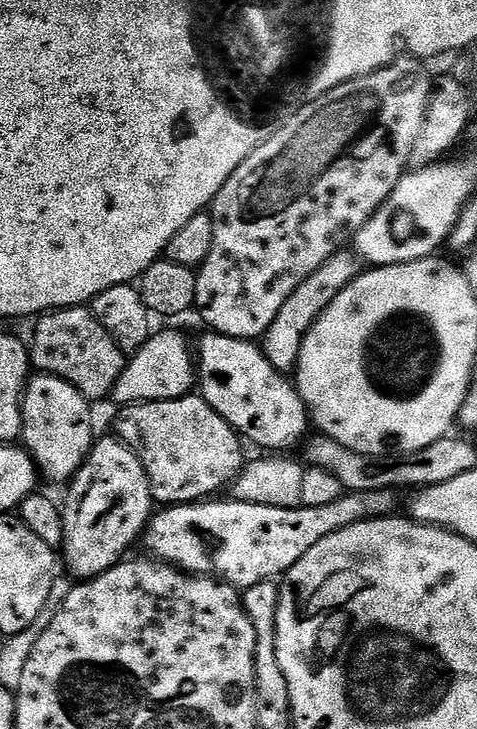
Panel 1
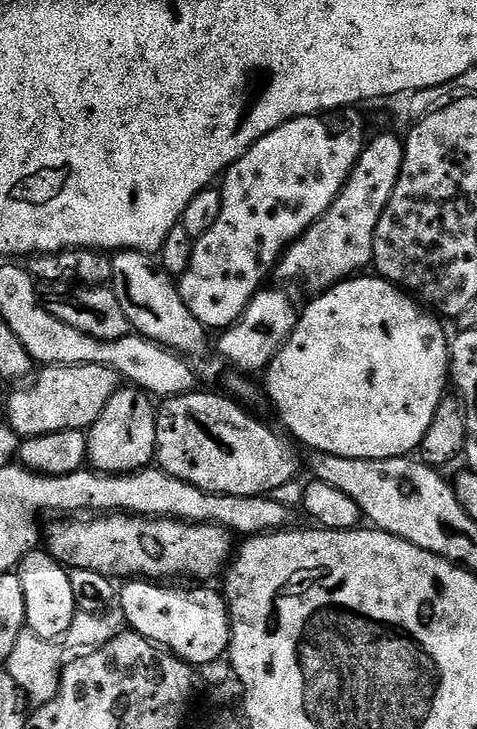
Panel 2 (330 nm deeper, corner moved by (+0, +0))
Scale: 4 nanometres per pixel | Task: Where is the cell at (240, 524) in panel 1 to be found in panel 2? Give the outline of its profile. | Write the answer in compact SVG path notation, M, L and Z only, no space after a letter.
M96 514L91 518L60 518L57 524L47 525L46 551L65 568L94 570L109 578L147 578L153 582L172 582L175 576L193 576L196 582L212 582L216 575L229 567L234 556L233 533L217 524L181 523L171 518L133 516L131 514Z

